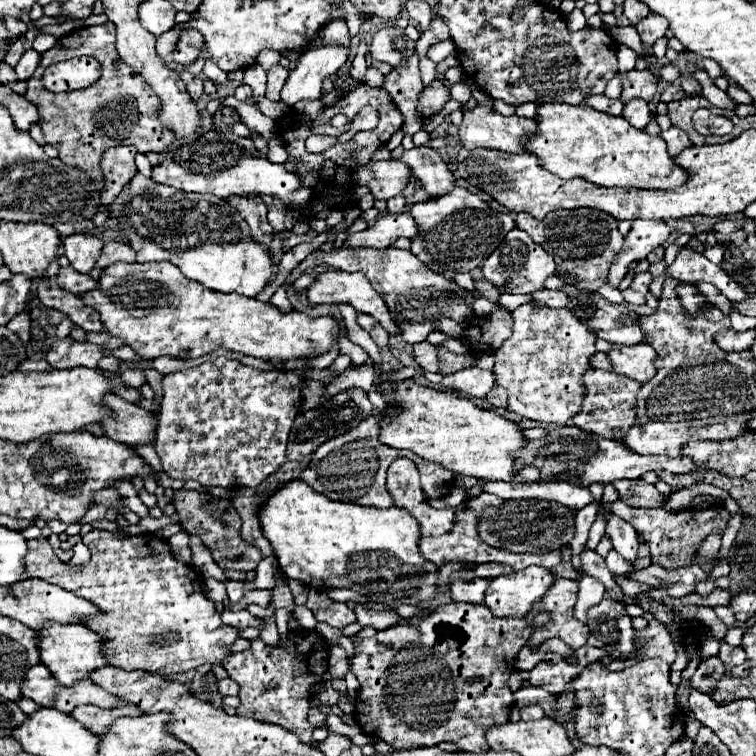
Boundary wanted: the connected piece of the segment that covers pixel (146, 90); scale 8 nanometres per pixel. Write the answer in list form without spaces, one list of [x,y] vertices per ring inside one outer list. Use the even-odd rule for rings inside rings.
[[[111,21],[95,27],[75,29],[73,33],[61,37],[53,49],[41,55],[41,63],[35,75],[27,81],[25,99],[39,107],[45,141],[59,151],[59,159],[71,167],[87,171],[87,177],[93,179],[97,187],[103,185],[99,159],[105,149],[117,145],[133,145],[141,153],[163,153],[167,145],[175,141],[173,131],[159,121],[159,97],[139,73],[135,73],[119,59],[115,49],[115,25]],[[80,56],[95,57],[103,67],[103,75],[93,87],[67,93],[51,93],[41,85],[45,67]]]

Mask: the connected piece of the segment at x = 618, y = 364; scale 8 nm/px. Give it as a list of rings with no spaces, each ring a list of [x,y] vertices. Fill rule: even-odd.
[[[649,343],[611,345],[607,357],[615,373],[627,375],[639,383],[645,383],[655,375],[655,367],[653,367],[655,351],[653,347],[649,347]]]

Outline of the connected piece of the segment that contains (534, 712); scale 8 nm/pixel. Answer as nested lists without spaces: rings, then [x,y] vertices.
[[[529,705],[521,709],[521,719],[523,721],[535,721],[535,719],[541,719],[545,713],[543,709],[538,705]]]

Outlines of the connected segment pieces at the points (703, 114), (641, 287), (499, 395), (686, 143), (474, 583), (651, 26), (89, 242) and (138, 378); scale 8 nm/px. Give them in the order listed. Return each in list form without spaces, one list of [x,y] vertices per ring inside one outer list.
[[[699,108],[692,117],[695,131],[701,135],[727,135],[734,128],[732,121],[711,112],[707,108]]]
[[[649,271],[637,273],[633,283],[623,291],[623,299],[633,305],[645,305],[645,295],[649,291],[649,283],[653,281],[653,275]]]
[[[495,385],[495,387],[487,393],[485,401],[487,401],[489,405],[493,405],[493,407],[507,407],[507,391],[505,391],[503,387]]]
[[[671,127],[671,129],[663,131],[661,137],[663,137],[663,141],[667,143],[667,149],[669,149],[669,155],[671,155],[671,157],[675,157],[675,155],[679,155],[683,149],[691,147],[689,137],[687,137],[679,127]]]
[[[451,579],[449,589],[453,601],[463,601],[463,603],[483,603],[485,589],[489,587],[489,579]]]
[[[649,13],[639,25],[635,25],[635,29],[637,29],[643,45],[653,45],[659,37],[665,35],[667,27],[669,27],[667,19],[663,19],[663,17],[657,15],[657,13]]]
[[[69,235],[63,239],[65,243],[65,257],[69,259],[71,267],[79,273],[91,273],[95,267],[95,261],[103,249],[103,241],[95,235]]]
[[[129,369],[129,371],[121,373],[121,377],[123,377],[123,381],[125,381],[127,385],[131,385],[131,387],[141,387],[141,385],[147,383],[145,371],[141,371],[141,369]]]

